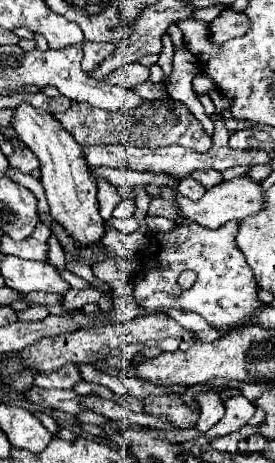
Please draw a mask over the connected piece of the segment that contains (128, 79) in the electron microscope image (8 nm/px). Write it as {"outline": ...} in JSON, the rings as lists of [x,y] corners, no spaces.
{"outline":[[[132,62],[132,64],[126,64],[114,72],[110,72],[104,82],[106,84],[114,84],[114,86],[122,86],[122,88],[134,88],[134,86],[140,86],[148,80],[150,76],[150,70],[138,62]]]}

